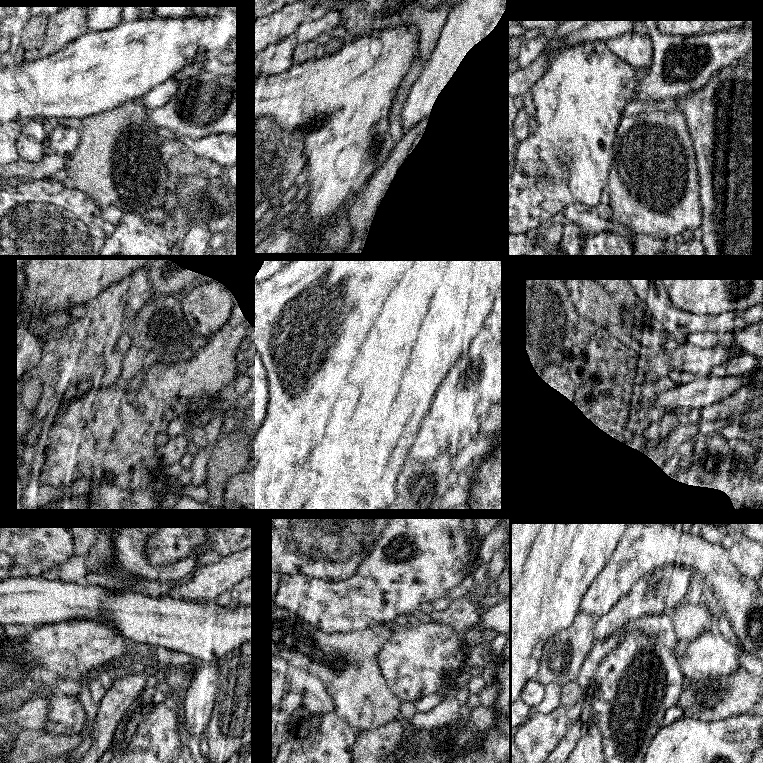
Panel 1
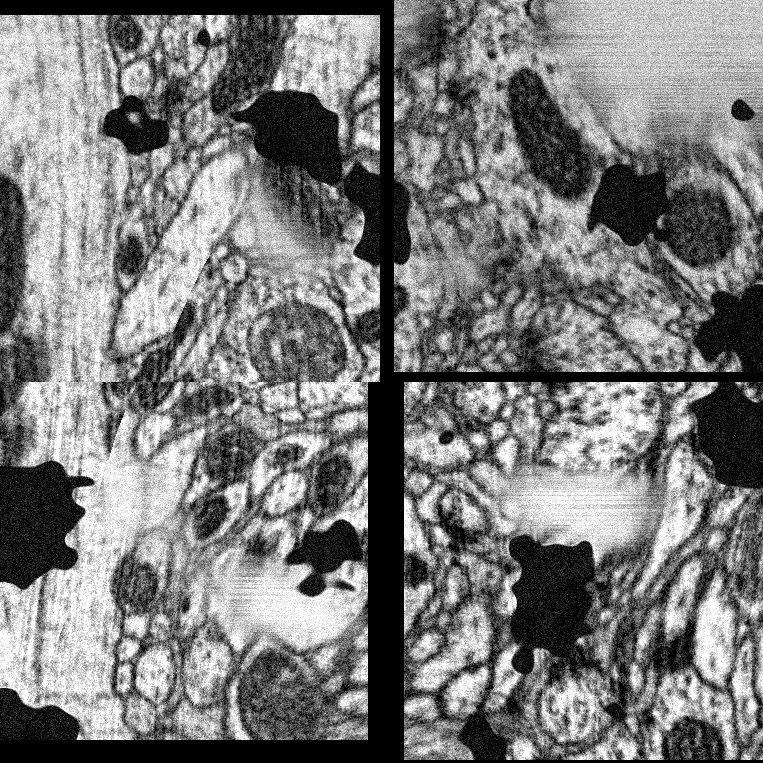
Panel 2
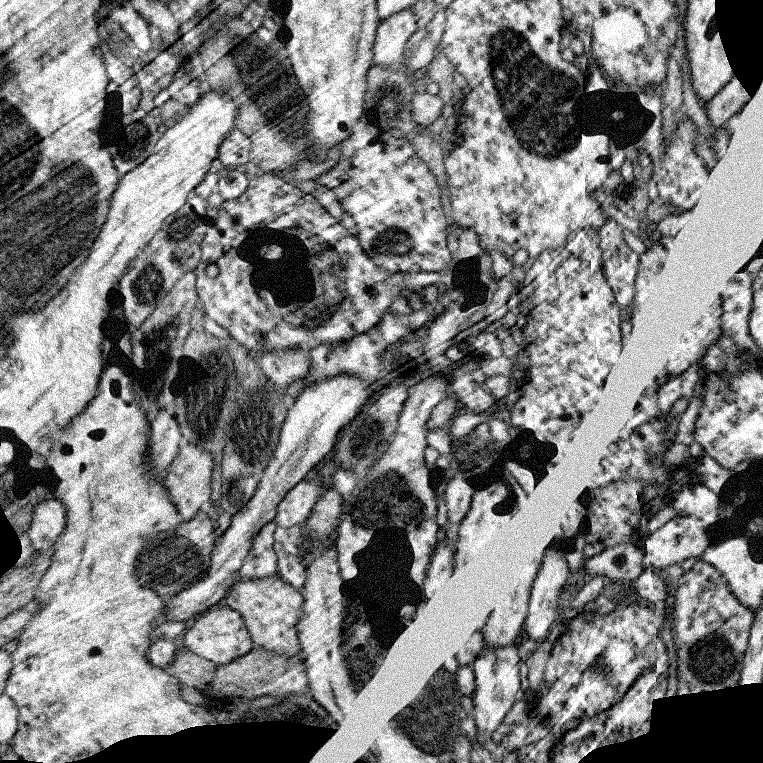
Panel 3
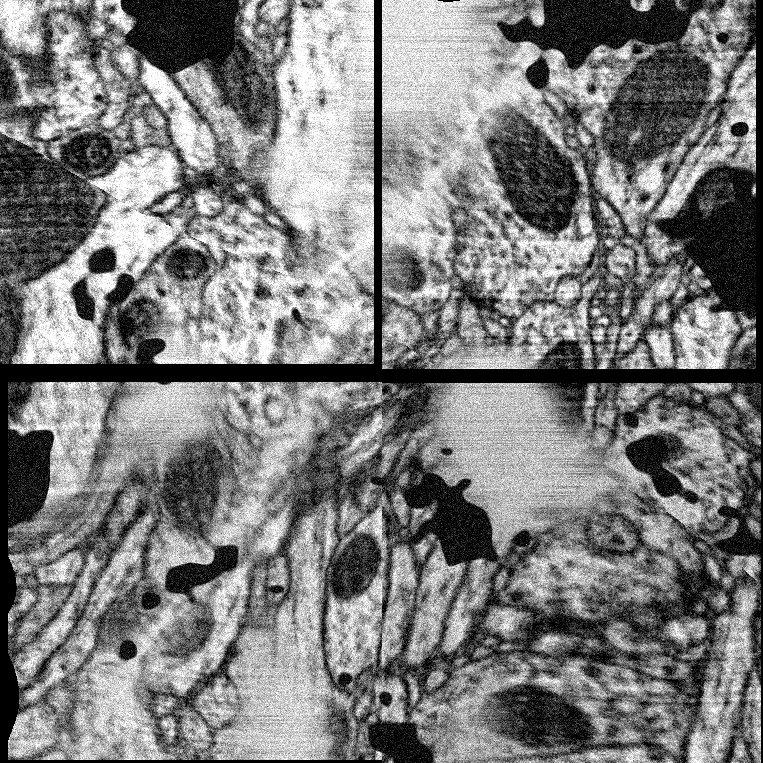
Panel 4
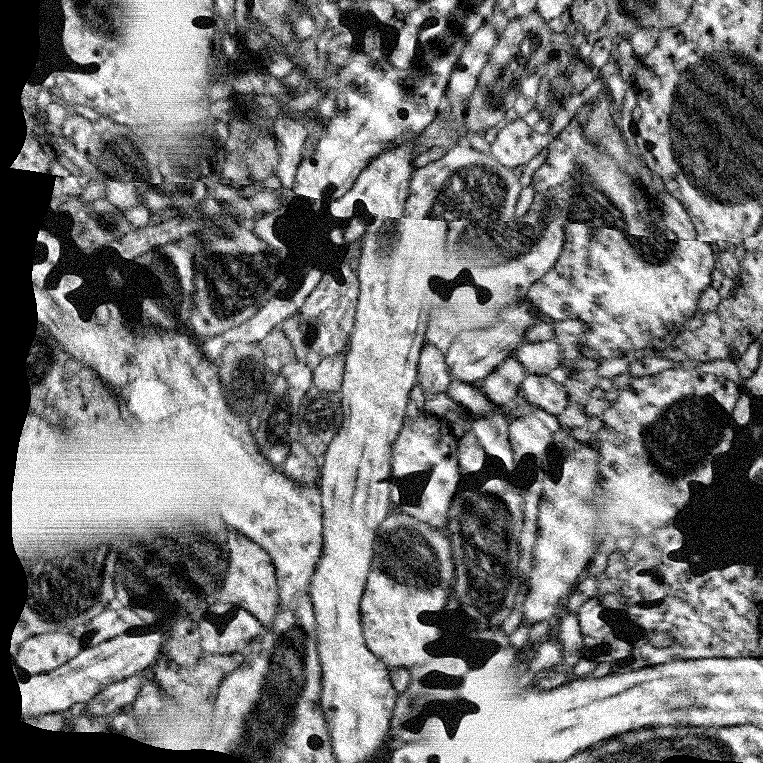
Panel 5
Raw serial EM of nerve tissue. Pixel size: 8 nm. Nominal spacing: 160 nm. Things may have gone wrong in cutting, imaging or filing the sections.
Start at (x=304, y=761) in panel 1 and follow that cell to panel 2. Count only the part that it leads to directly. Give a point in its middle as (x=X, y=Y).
(x=464, y=515)

